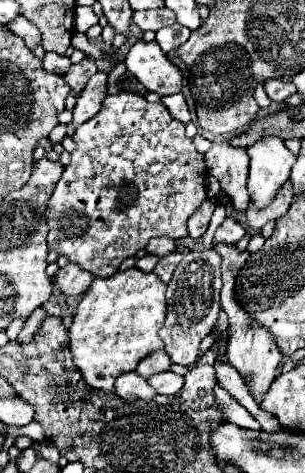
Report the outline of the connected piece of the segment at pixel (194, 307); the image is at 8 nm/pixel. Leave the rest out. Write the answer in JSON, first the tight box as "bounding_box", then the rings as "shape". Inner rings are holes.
{"bounding_box":[159,249,221,367],"shape":[[[209,249],[203,253],[187,253],[177,265],[173,279],[167,285],[167,319],[159,331],[165,343],[165,353],[173,363],[191,367],[199,359],[199,343],[207,337],[219,313],[219,291],[221,291],[221,257]]]}

